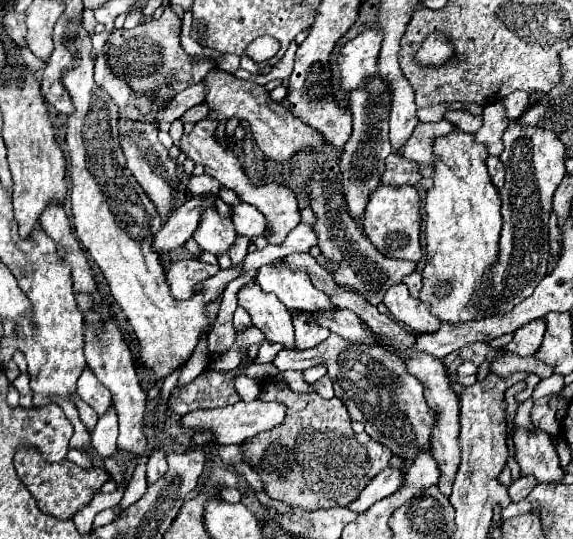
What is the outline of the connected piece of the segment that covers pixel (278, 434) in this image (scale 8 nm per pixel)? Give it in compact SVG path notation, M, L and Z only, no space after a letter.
M263 379L259 399L281 401L289 407L289 415L285 417L285 423L281 423L281 427L245 441L245 461L253 467L259 467L267 445L279 443L289 451L287 459L291 463L291 473L285 479L279 479L275 475L261 475L269 497L285 501L293 507L301 507L305 511L347 507L349 503L353 503L353 499L359 497L369 479L389 467L389 459L393 457L391 451L371 439L365 431L355 433L351 429L349 413L337 397L327 401L317 393L295 393L291 389L279 391L269 385L267 379Z

